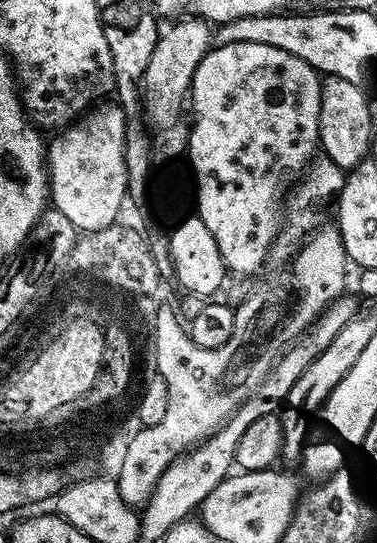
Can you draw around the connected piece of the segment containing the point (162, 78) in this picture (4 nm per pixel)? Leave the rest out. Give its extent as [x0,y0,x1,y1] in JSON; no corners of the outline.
[142,17,212,128]

